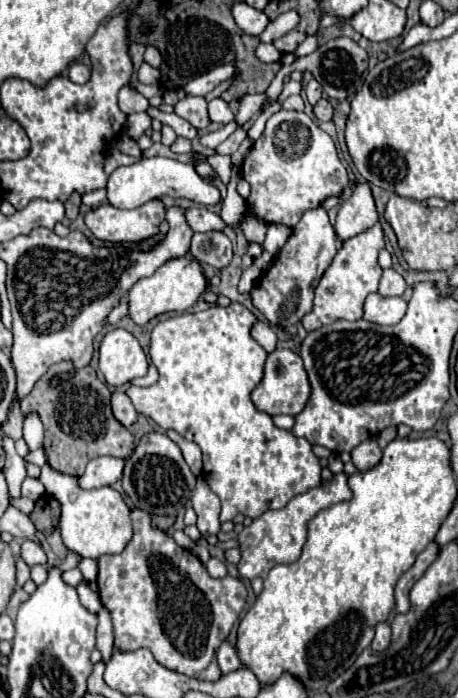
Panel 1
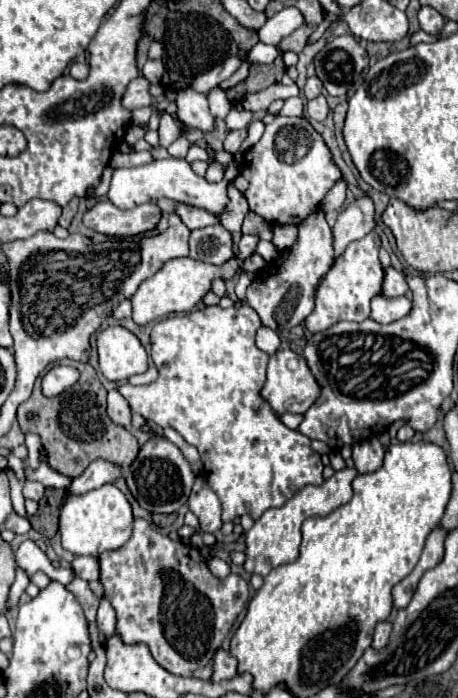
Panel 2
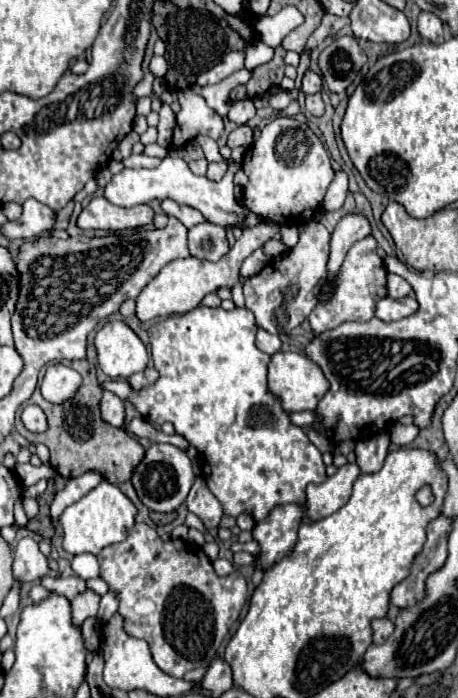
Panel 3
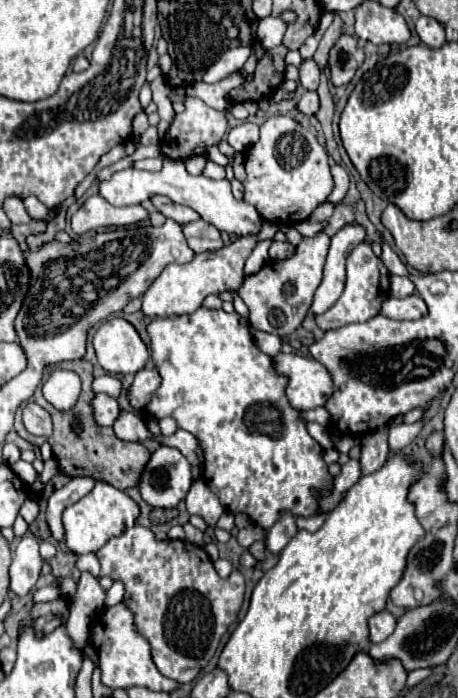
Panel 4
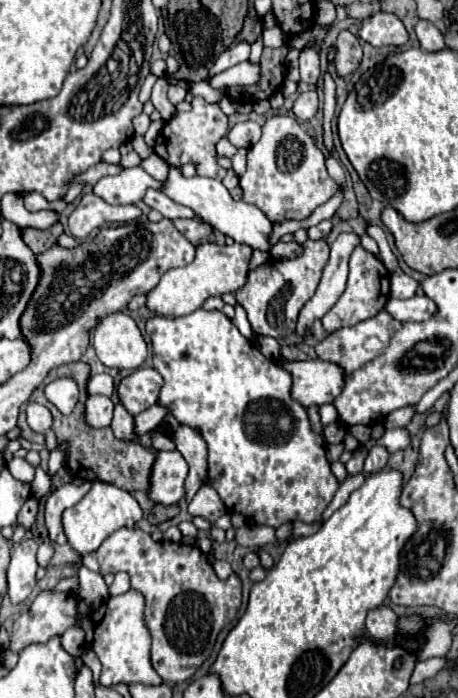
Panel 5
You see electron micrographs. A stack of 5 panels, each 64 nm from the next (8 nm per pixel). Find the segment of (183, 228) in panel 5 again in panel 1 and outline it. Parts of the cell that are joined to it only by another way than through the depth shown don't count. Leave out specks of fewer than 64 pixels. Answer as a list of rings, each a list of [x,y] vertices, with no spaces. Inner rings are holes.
[[[204,232],[194,234],[190,252],[200,262],[206,262],[218,270],[232,262],[232,244],[224,232]]]

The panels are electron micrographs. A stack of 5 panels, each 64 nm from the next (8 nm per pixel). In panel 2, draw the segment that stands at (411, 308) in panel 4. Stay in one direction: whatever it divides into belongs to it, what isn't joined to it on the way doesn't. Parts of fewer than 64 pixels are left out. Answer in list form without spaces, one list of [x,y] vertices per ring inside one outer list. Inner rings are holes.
[[[378,294],[370,302],[370,320],[376,320],[378,324],[392,324],[404,318],[410,312],[410,308],[412,308],[412,302],[406,296],[386,298]]]

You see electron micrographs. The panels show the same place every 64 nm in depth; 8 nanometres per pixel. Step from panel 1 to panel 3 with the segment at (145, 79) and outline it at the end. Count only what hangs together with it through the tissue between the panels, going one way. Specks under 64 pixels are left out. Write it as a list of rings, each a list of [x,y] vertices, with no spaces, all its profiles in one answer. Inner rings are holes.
[[[154,56],[152,60],[150,60],[150,66],[148,66],[148,70],[156,76],[156,78],[162,78],[164,74],[166,74],[166,70],[168,70],[168,64],[166,64],[166,58],[164,56]]]

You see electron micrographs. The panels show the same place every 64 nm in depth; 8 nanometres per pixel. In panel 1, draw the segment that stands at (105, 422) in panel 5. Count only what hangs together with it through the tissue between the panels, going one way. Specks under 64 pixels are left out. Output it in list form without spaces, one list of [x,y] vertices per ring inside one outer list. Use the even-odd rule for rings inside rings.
[[[114,390],[112,392],[112,412],[116,416],[116,420],[120,424],[124,424],[126,428],[132,426],[138,420],[138,412],[132,406],[132,400],[126,396],[126,392],[122,390]]]

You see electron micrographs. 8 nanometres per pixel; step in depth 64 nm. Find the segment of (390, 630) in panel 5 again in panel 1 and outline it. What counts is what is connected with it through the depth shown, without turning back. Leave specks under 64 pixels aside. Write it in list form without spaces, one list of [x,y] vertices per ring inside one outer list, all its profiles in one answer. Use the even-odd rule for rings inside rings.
[[[382,622],[376,626],[376,636],[374,636],[370,648],[374,652],[384,652],[388,646],[390,646],[390,626],[386,622]]]

